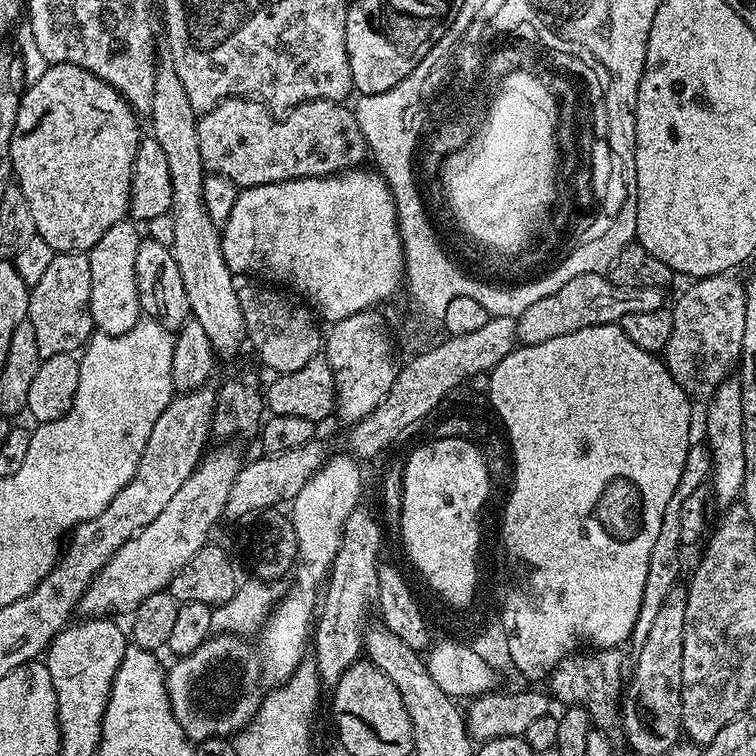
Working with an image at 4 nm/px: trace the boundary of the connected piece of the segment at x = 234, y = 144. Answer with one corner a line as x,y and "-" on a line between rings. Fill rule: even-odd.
234,96
230,100
223,100
218,106
211,108
209,112
203,113
197,119
198,126
198,154
204,163
205,169
213,176
226,178
229,184
237,189
243,190
251,188
253,184
277,184
283,180
301,180
307,176
334,176
338,172
346,172
365,163
369,155
368,143
362,138
362,130
356,121
355,111
347,103
339,100
311,100
305,104
300,104
297,108
285,111
284,120
275,120
273,109
264,107
259,100
246,100
242,96

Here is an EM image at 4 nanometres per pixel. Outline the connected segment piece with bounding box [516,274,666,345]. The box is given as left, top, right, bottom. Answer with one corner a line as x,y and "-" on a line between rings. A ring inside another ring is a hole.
582,274
579,278
574,278
571,282
566,282
562,290
555,294
549,294
547,298
541,298
534,302
534,306
526,306
526,310
516,320
516,339
521,345
541,344
550,342
550,338
562,338
562,334
574,334
574,330
586,330
590,326
602,326
603,324
617,323
628,312
635,312
636,309
658,310
665,307
665,289
646,286
639,289
638,294
629,294
625,289
612,283
611,279
604,274

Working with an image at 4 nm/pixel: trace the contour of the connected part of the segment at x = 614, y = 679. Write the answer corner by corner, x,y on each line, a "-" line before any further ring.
601,648
569,653
556,664
548,678
551,695
564,706
584,706
593,725
600,730
610,728
619,721
622,712
624,656
621,649

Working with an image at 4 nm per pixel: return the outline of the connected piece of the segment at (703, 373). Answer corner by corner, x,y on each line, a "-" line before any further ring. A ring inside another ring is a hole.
721,274
718,276
705,276
697,279
693,288
688,288
680,296
676,308
671,309
674,330
670,332
670,342
666,344
662,359
674,382
682,386
682,390
689,398
707,398
722,386
724,380
733,375
734,369
739,365
742,357
742,338
746,334
746,294
745,285
735,280
735,275

